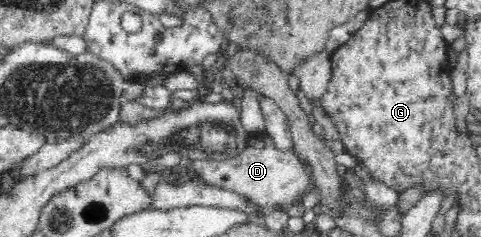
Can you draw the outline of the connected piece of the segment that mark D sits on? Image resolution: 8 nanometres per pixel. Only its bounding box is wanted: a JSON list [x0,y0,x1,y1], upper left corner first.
[194,133,314,208]

